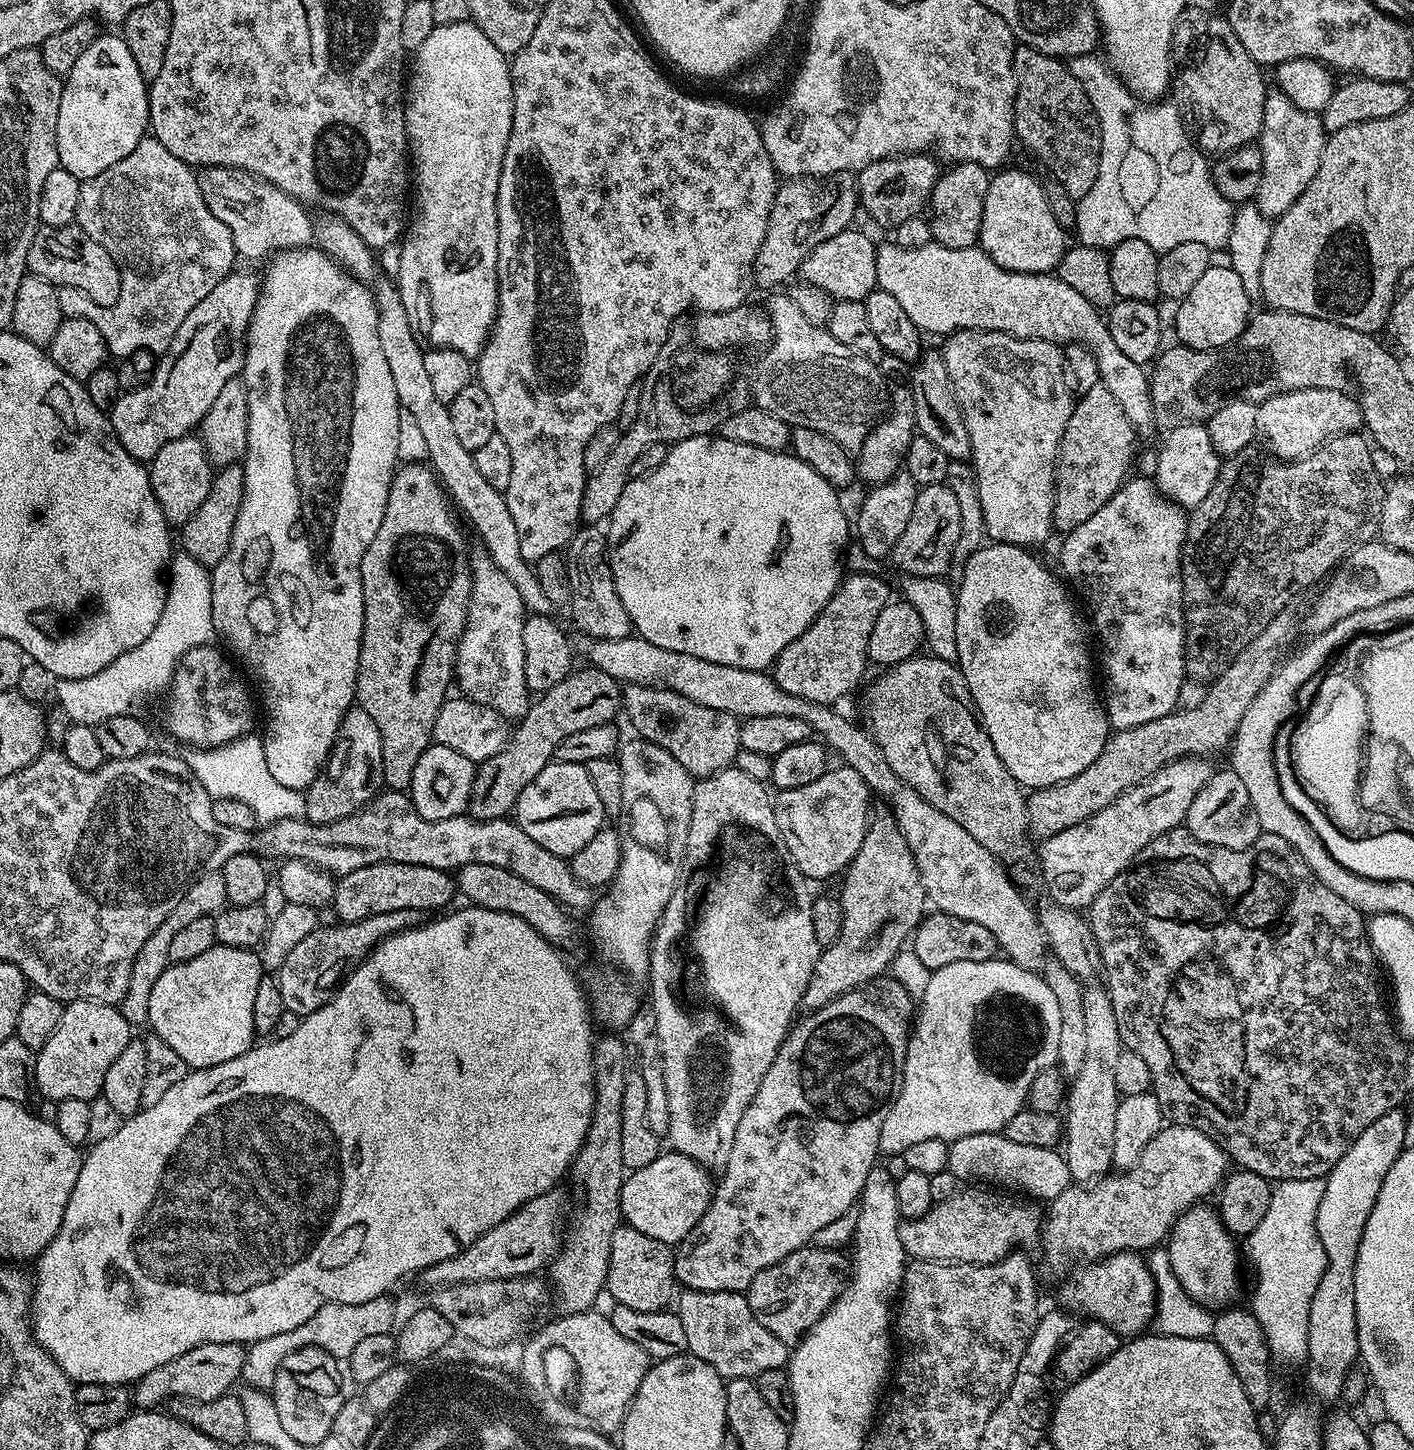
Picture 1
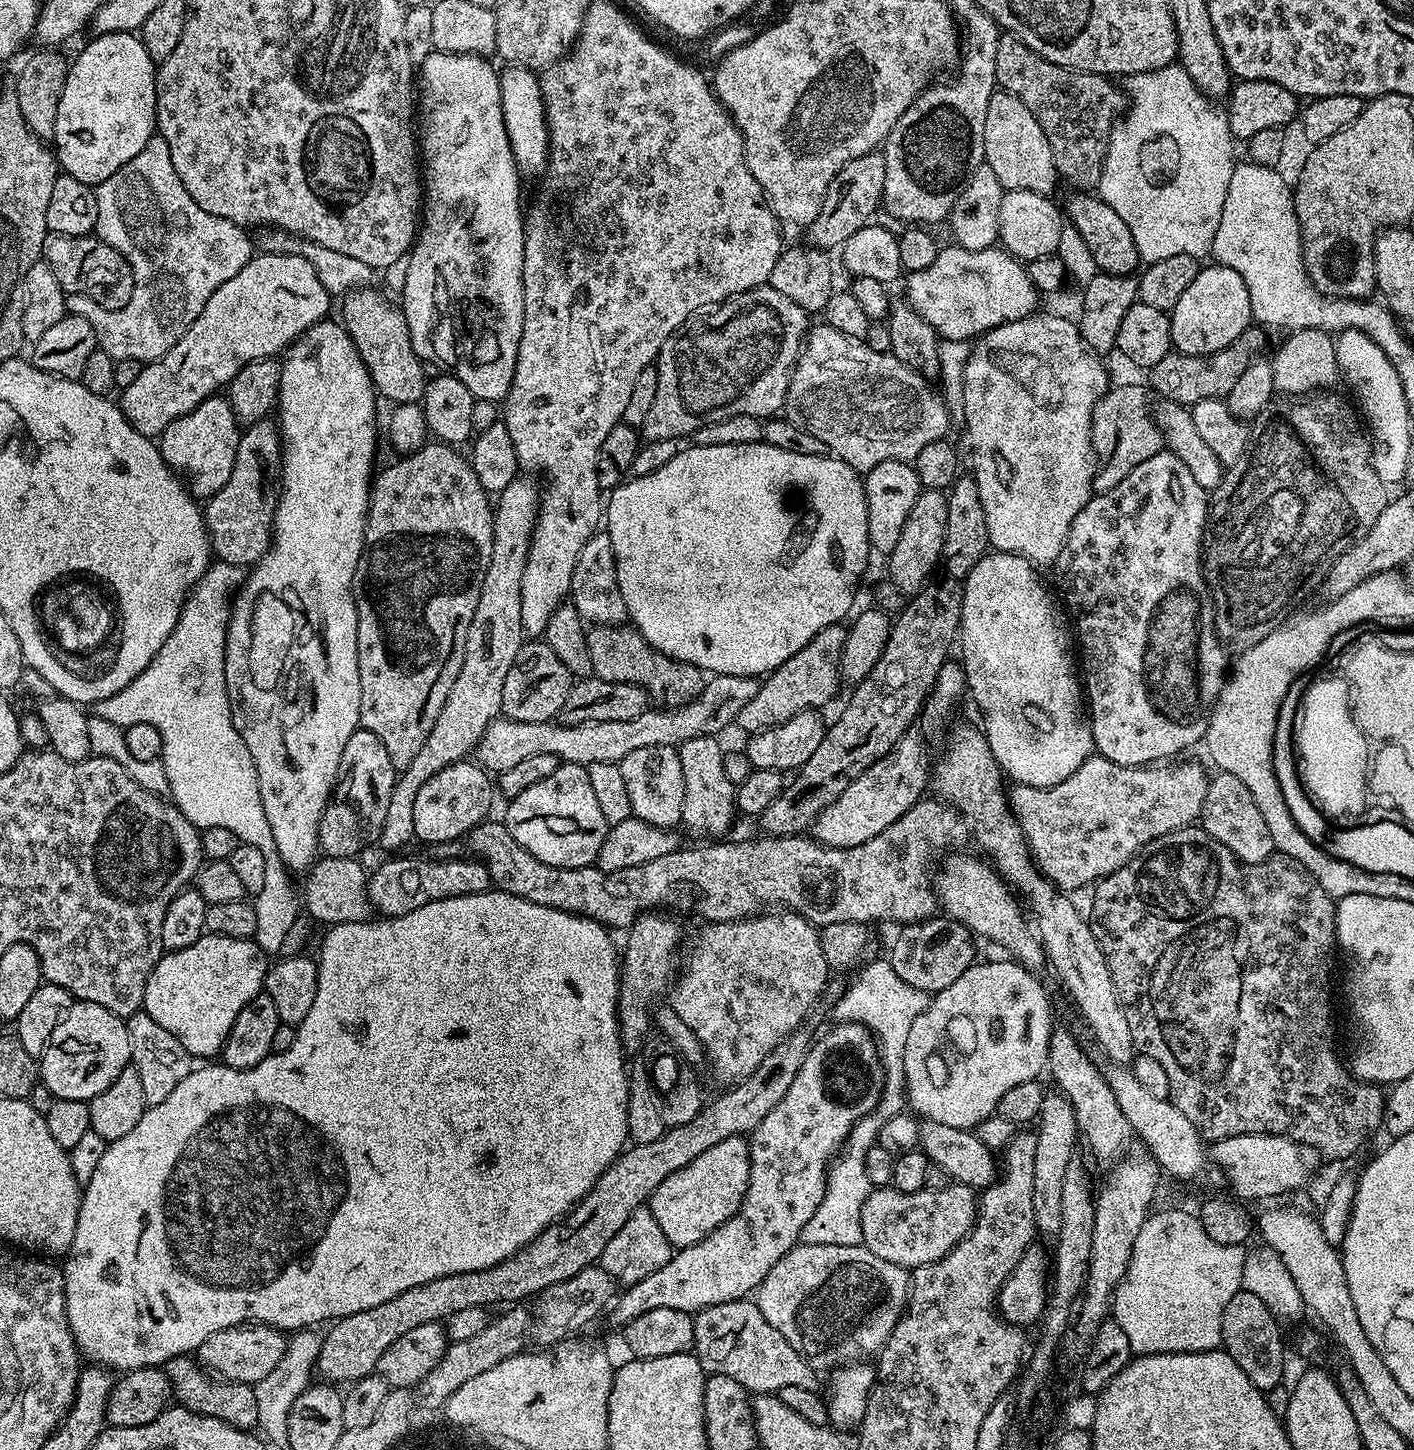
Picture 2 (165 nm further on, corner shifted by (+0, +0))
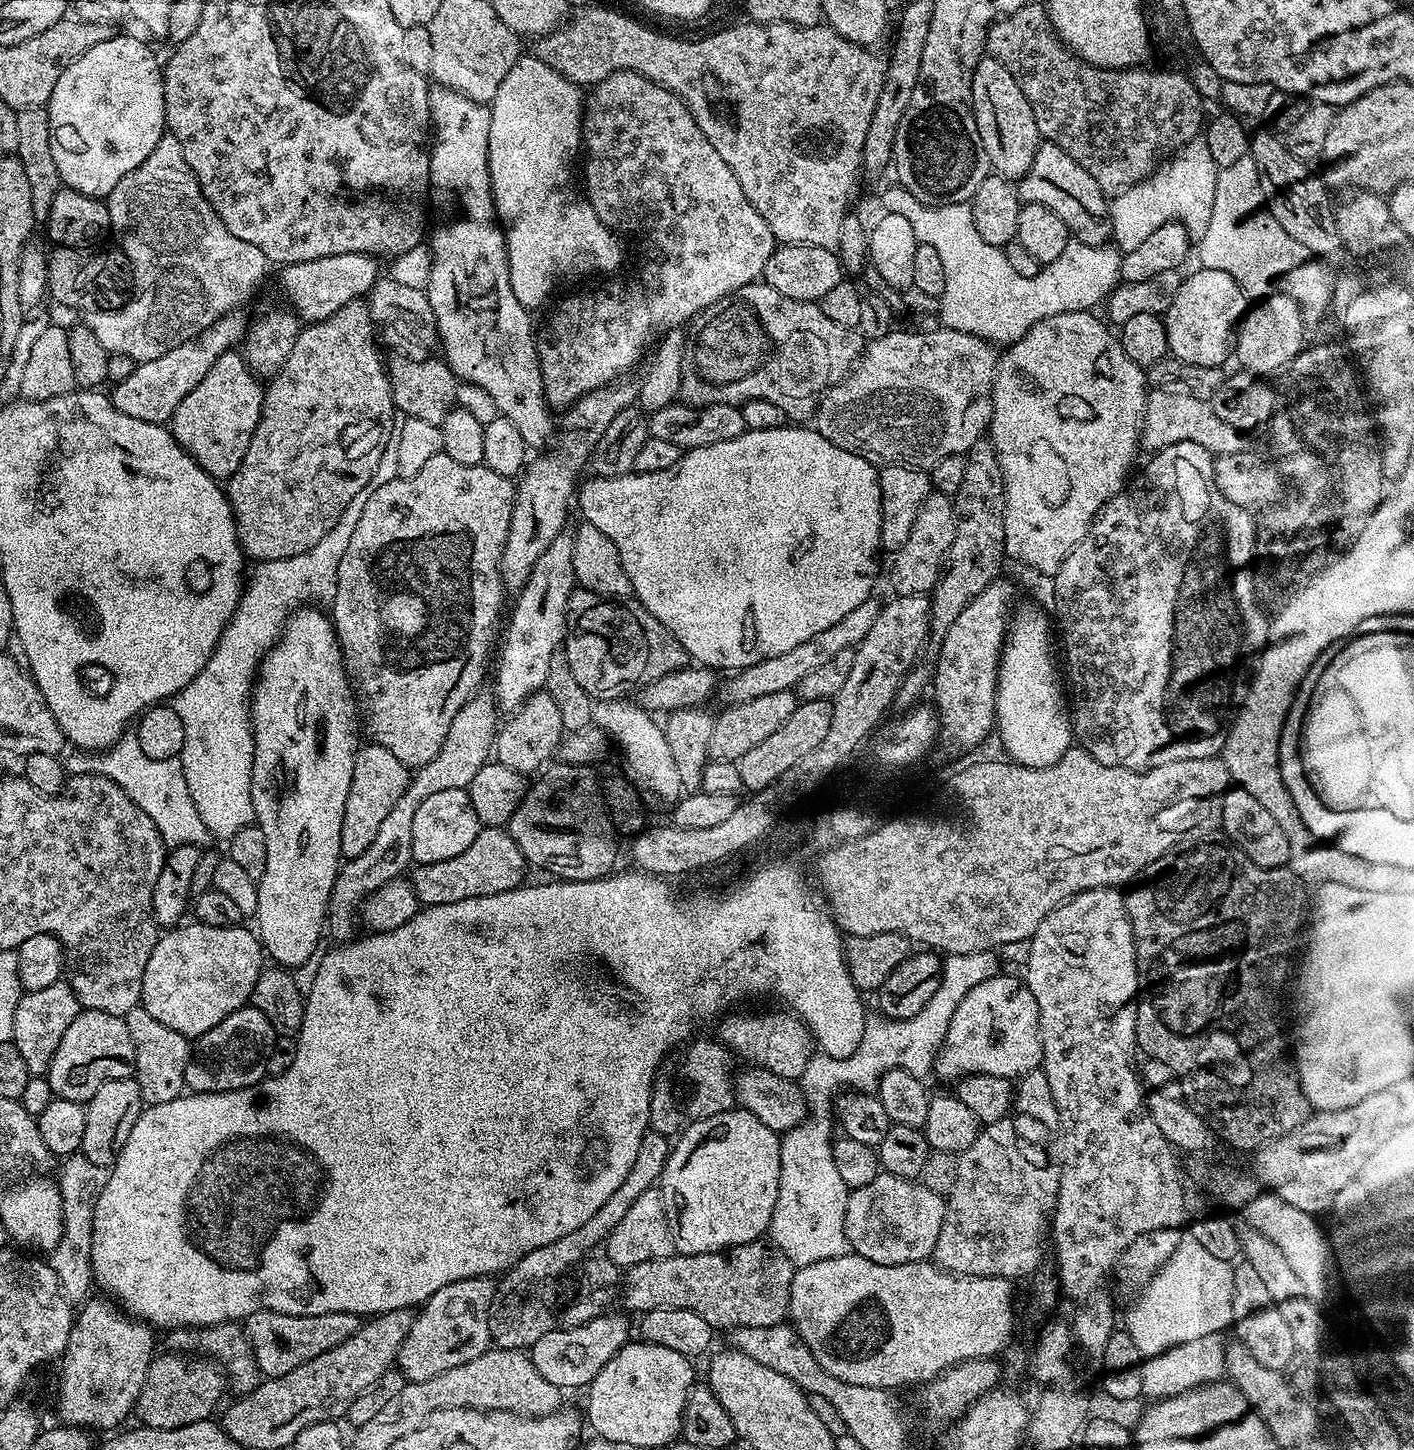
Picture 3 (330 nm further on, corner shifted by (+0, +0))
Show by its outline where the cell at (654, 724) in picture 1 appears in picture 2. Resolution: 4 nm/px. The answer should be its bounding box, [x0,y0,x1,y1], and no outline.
[588,626,705,709]

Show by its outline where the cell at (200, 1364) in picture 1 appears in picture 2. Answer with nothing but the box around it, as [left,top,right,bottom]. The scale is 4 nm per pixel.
[198,1322,289,1385]

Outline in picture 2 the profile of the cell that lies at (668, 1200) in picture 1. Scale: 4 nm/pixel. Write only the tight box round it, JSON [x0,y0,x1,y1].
[650,1136,750,1249]

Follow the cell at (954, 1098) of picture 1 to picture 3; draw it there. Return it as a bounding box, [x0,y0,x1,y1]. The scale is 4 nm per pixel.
[934,974,1041,1082]

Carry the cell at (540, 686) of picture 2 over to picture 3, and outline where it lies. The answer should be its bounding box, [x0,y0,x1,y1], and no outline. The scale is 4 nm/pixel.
[495,690,566,774]

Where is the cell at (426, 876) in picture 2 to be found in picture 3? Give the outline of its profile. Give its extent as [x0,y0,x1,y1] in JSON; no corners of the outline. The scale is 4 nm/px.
[410,827,526,905]

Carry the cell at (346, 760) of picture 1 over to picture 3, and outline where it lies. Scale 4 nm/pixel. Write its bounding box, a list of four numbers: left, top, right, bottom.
[340,742,410,860]

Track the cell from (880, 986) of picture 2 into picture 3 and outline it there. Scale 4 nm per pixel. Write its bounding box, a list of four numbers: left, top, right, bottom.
[767,951,998,1268]

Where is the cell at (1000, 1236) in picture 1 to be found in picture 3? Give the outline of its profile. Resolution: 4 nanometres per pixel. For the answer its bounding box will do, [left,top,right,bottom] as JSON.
[846,1174,945,1266]

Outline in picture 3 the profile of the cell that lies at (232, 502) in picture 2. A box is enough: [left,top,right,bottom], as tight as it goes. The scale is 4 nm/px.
[226,299,394,561]

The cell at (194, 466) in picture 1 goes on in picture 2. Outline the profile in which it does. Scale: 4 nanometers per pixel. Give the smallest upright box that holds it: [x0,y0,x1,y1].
[158,394,242,501]

